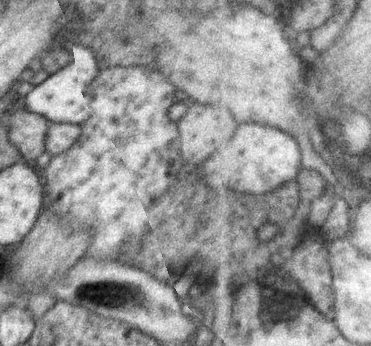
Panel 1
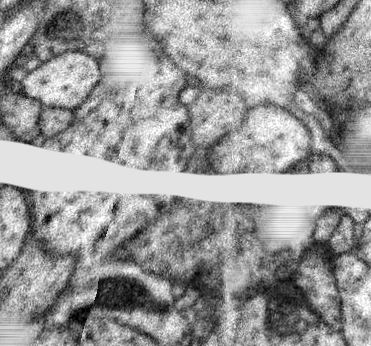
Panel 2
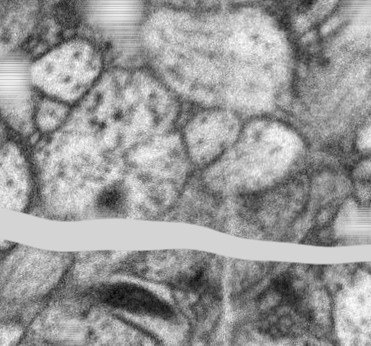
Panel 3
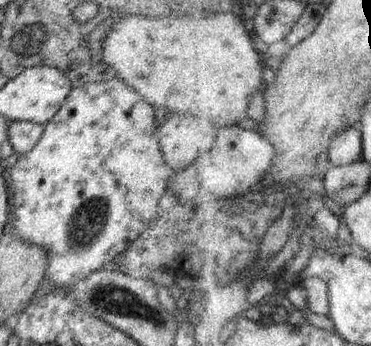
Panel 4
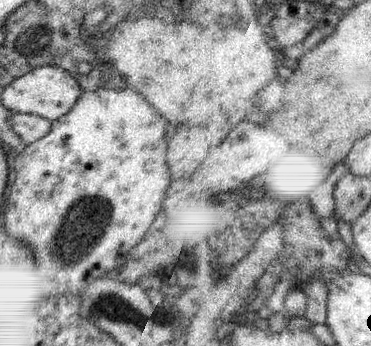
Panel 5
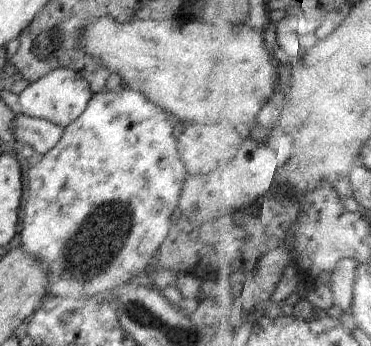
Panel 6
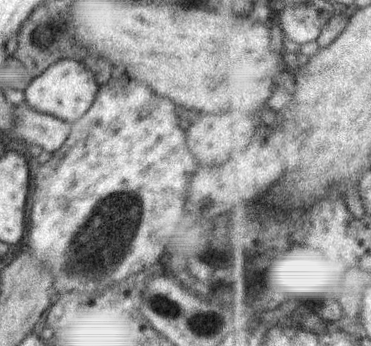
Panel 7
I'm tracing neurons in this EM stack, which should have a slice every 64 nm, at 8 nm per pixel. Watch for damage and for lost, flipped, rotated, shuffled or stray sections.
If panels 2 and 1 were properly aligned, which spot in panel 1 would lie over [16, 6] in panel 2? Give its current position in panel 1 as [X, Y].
[21, 18]

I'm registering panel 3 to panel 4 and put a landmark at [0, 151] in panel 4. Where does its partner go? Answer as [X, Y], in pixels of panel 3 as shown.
[21, 127]

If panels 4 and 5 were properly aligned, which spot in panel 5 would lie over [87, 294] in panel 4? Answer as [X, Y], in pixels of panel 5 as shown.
[79, 300]

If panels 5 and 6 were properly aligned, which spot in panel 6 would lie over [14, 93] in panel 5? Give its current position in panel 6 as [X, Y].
[29, 99]

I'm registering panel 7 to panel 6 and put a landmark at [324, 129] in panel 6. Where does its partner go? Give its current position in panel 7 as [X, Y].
[334, 130]

